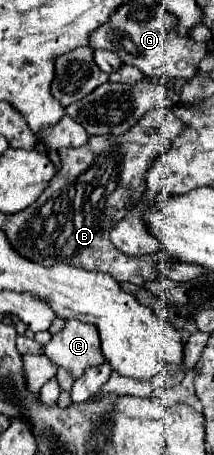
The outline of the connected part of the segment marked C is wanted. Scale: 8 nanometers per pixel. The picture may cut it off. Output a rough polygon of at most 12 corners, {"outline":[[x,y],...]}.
{"outline":[[66,320],[44,352],[74,378],[104,362],[98,328]]}

